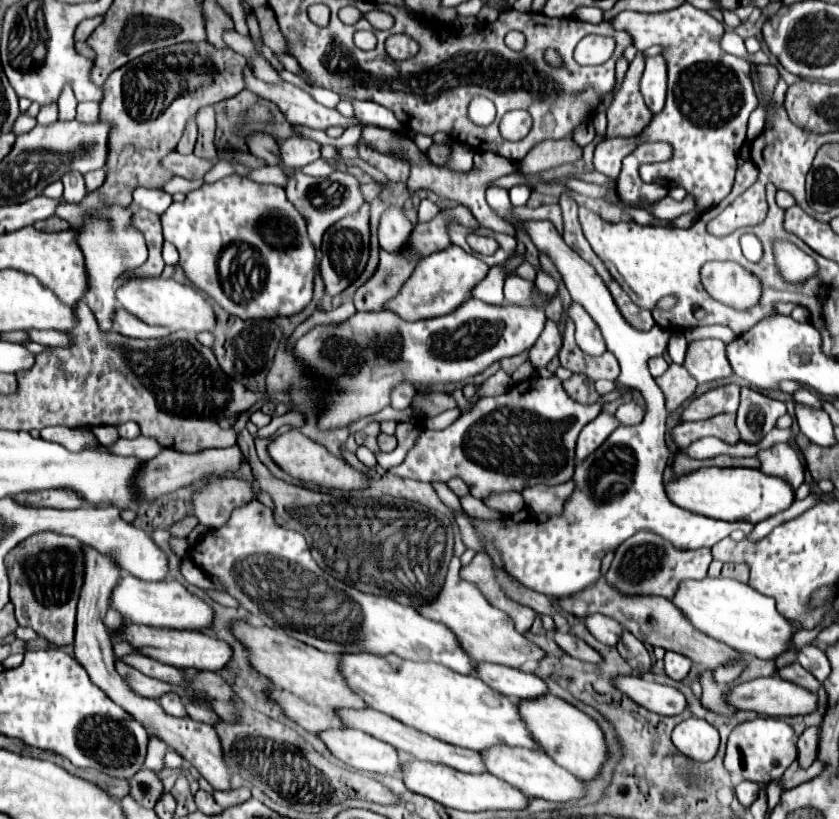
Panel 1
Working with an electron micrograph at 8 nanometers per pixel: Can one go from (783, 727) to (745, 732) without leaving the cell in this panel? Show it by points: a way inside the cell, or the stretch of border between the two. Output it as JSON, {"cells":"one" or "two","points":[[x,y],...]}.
{"cells":"one","points":[[760,730]]}

